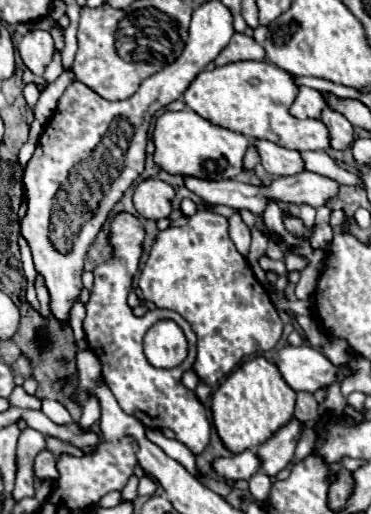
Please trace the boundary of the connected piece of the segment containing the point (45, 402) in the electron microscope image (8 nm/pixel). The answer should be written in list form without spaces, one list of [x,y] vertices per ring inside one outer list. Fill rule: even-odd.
[[[43,398],[43,400],[41,400],[41,412],[43,412],[45,416],[49,416],[49,418],[51,418],[53,422],[57,422],[57,424],[69,424],[69,422],[73,422],[71,416],[69,416],[69,412],[65,410],[65,406],[59,404],[57,400]]]

